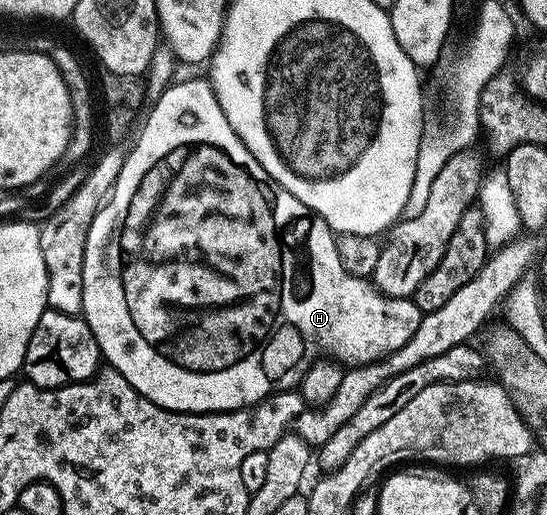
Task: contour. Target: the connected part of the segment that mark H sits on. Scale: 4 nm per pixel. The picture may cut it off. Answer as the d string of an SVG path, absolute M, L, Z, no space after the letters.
M208 77L189 78L186 82L174 81L172 86L165 89L163 96L152 103L150 110L153 111L149 115L144 115L141 135L138 136L133 151L130 149L125 155L123 172L119 172L113 193L105 199L105 205L101 207L87 232L87 248L83 260L81 314L95 336L102 359L112 369L119 371L127 384L131 384L131 388L168 410L183 410L194 414L241 410L244 406L262 402L268 394L296 387L309 369L310 359L305 358L308 350L313 356L328 352L342 363L364 364L376 362L386 354L394 354L415 336L415 328L419 328L422 312L413 299L387 298L377 291L372 281L348 274L339 260L335 232L323 220L323 216L307 208L307 204L295 200L291 192L287 192L274 178L267 176L263 164L259 164L259 160L255 160L255 156L247 152L247 144L243 144L243 140L235 136L231 124L227 124L227 116L223 116L223 108L219 108L219 100Z

